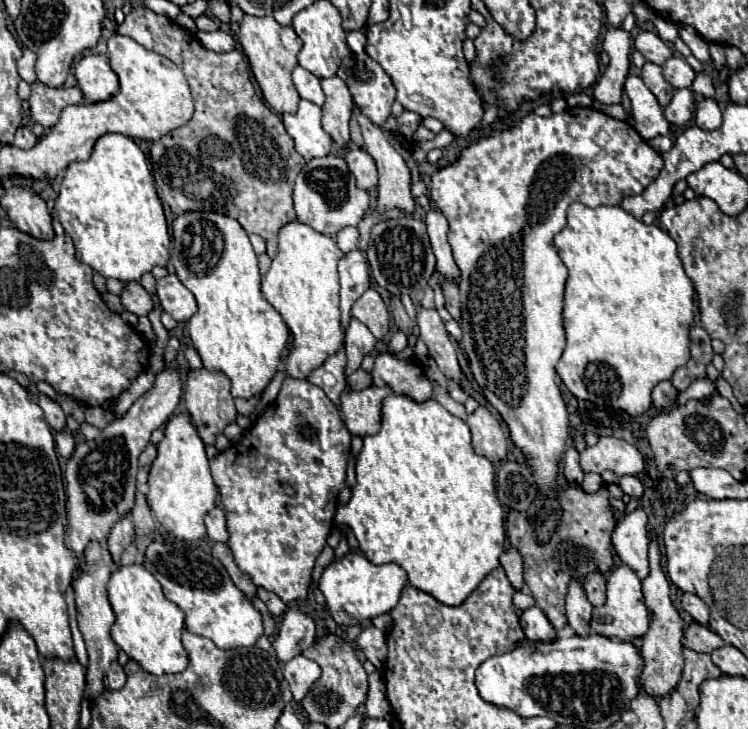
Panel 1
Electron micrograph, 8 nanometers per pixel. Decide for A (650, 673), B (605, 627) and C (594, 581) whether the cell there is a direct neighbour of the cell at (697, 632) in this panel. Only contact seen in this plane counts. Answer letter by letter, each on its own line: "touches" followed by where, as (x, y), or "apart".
A: touches (683, 636)
B: apart
C: apart

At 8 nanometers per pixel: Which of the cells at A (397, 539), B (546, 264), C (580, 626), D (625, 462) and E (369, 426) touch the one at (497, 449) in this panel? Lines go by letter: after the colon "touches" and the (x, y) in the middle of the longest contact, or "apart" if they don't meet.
A: touches (474, 449)
B: touches (507, 434)
C: apart
D: apart
E: apart

